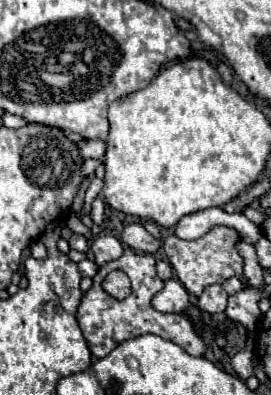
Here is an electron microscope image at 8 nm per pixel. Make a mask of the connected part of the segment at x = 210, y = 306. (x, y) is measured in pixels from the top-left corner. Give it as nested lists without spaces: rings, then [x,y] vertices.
[[[210,284],[208,288],[204,288],[204,292],[198,298],[196,306],[202,312],[218,314],[218,312],[224,312],[226,310],[226,300],[228,300],[228,292],[220,284]]]

